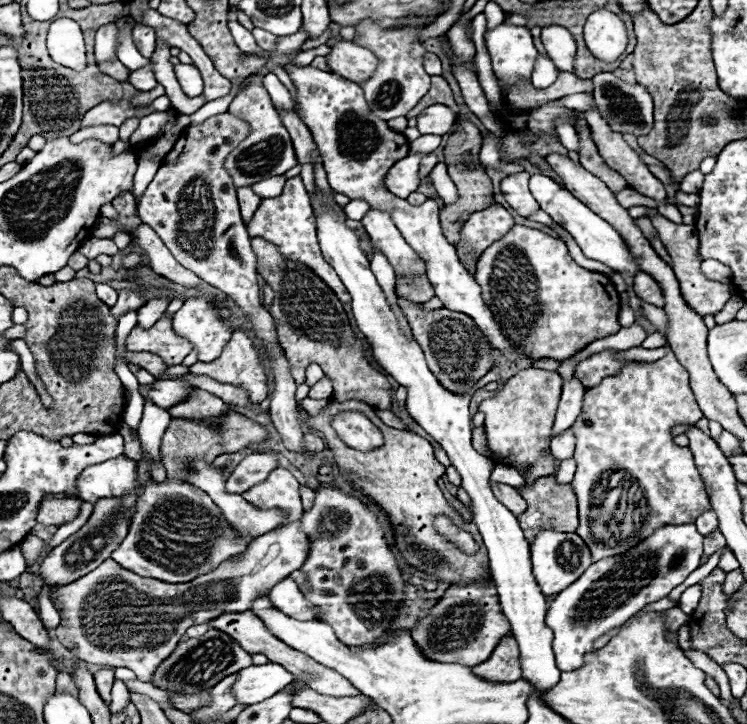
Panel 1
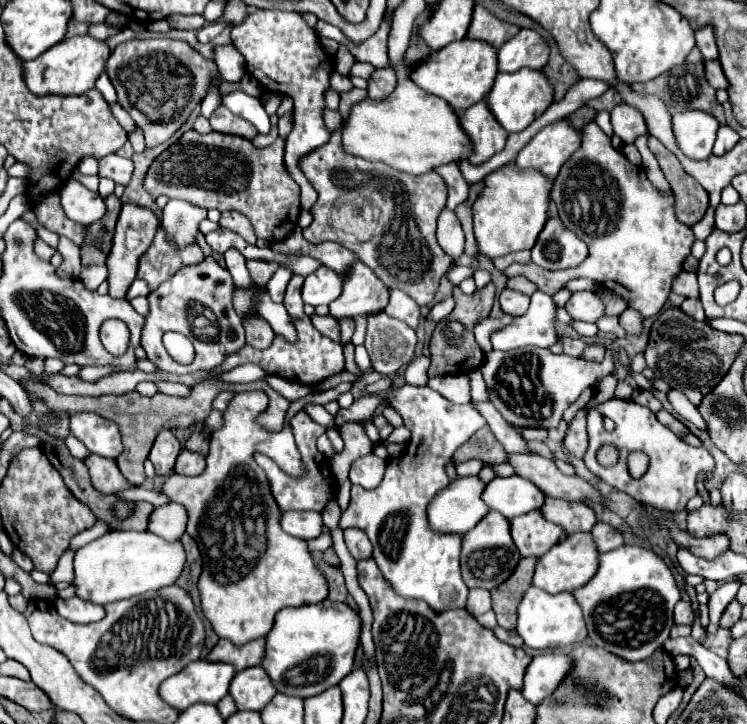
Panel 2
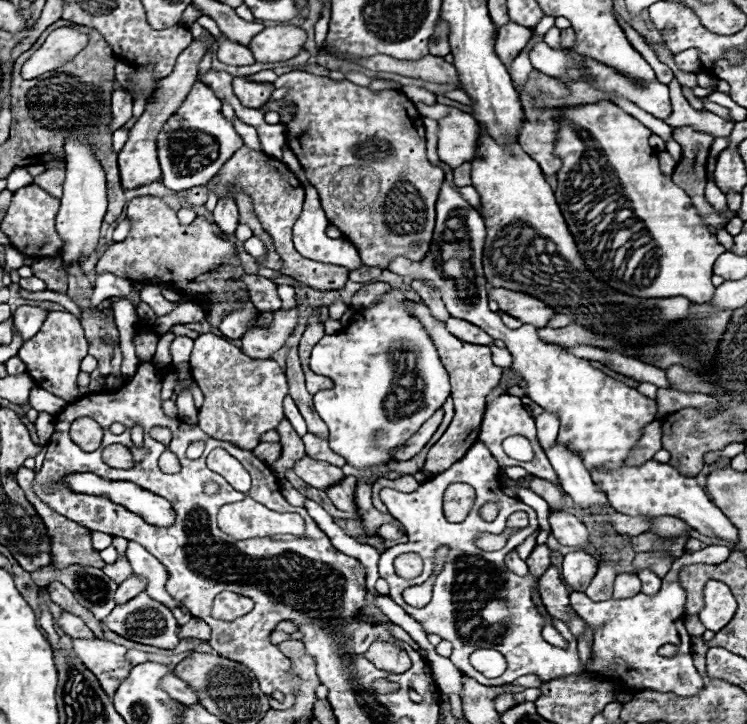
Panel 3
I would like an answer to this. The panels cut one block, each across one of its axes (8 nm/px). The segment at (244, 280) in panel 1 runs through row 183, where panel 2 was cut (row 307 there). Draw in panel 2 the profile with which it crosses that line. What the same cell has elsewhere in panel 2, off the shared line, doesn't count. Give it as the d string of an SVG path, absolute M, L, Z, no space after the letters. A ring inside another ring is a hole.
M206 256L202 264L180 270L158 290L154 290L148 296L150 314L146 316L142 332L142 348L146 350L148 360L170 374L192 374L200 370L214 370L224 362L224 356L228 356L228 352L238 352L246 342L242 318L232 308L232 290L234 282L230 272L210 256ZM166 330L188 336L188 340L196 348L196 358L192 364L182 366L172 356L168 356L162 344L162 334Z

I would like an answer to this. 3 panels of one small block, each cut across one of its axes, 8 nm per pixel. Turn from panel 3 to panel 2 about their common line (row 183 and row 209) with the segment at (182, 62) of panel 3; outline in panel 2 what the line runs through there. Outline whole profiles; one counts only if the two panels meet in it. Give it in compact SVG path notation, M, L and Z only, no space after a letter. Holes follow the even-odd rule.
M124 204L118 224L116 224L116 234L114 234L114 244L112 244L112 252L106 260L108 266L108 282L110 282L110 296L112 298L124 298L130 284L136 278L136 270L138 270L138 260L140 256L150 248L154 234L158 228L158 216L144 206L138 204Z

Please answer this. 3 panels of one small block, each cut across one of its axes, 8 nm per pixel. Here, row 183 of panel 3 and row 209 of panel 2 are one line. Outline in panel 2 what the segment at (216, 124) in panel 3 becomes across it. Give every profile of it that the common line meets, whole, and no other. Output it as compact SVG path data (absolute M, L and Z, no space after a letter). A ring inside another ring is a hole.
M170 200L162 214L162 228L176 244L176 248L186 248L188 244L196 244L196 238L200 234L198 226L208 216L206 208L200 208L196 204L188 204L184 200Z

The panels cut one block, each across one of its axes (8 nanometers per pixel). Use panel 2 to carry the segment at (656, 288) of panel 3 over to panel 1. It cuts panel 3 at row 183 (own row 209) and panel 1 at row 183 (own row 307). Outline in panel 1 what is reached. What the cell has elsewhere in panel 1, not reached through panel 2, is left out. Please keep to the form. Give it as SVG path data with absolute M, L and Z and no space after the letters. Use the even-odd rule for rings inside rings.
M594 108L584 116L592 128L594 142L604 162L612 170L616 170L640 194L650 198L664 198L666 196L664 184L646 168L646 162L624 142L624 138L610 130L610 126L600 118L598 110Z

